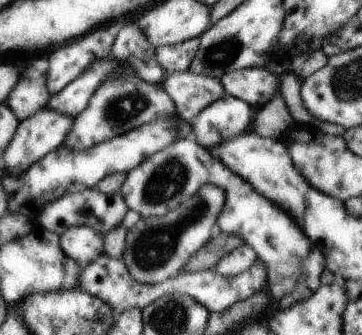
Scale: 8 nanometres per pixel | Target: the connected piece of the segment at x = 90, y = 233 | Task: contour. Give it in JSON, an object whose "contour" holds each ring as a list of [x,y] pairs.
{"contour":[[[80,225],[61,236],[61,247],[66,257],[78,261],[84,268],[104,254],[105,239],[96,229]]]}

